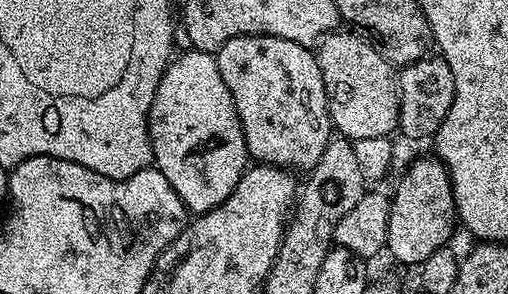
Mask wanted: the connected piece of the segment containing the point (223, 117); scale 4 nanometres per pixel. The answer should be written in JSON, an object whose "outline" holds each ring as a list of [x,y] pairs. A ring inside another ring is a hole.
{"outline":[[[193,48],[187,49],[187,51],[187,54],[182,54],[179,58],[177,55],[177,57],[171,61],[164,72],[164,76],[160,80],[160,84],[156,88],[156,96],[150,105],[150,147],[154,153],[153,165],[164,176],[164,180],[168,180],[168,184],[172,184],[172,188],[176,188],[176,196],[180,196],[180,200],[184,200],[187,211],[189,211],[191,215],[197,216],[220,206],[222,201],[234,191],[236,184],[242,179],[242,175],[245,174],[248,169],[248,155],[246,152],[244,132],[240,124],[240,116],[236,112],[236,104],[232,100],[232,92],[228,92],[228,84],[224,84],[224,76],[220,76],[217,57]]]}

